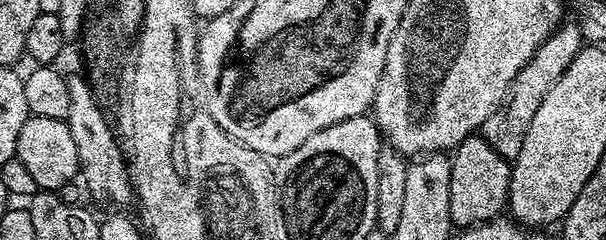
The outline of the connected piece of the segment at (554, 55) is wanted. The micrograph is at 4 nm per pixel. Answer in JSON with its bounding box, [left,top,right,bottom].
[482,23,582,159]

